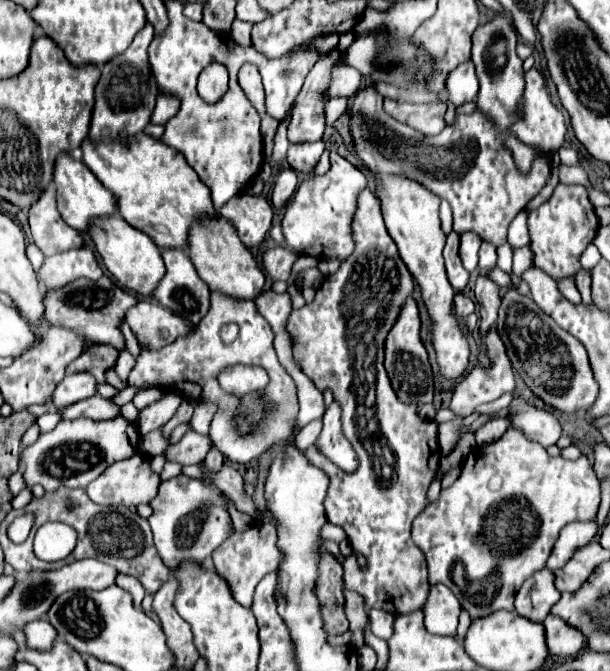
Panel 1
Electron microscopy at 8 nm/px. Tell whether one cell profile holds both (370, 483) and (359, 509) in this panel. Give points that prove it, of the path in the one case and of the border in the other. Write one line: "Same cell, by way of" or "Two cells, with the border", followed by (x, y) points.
Same cell, by way of (370, 498)

